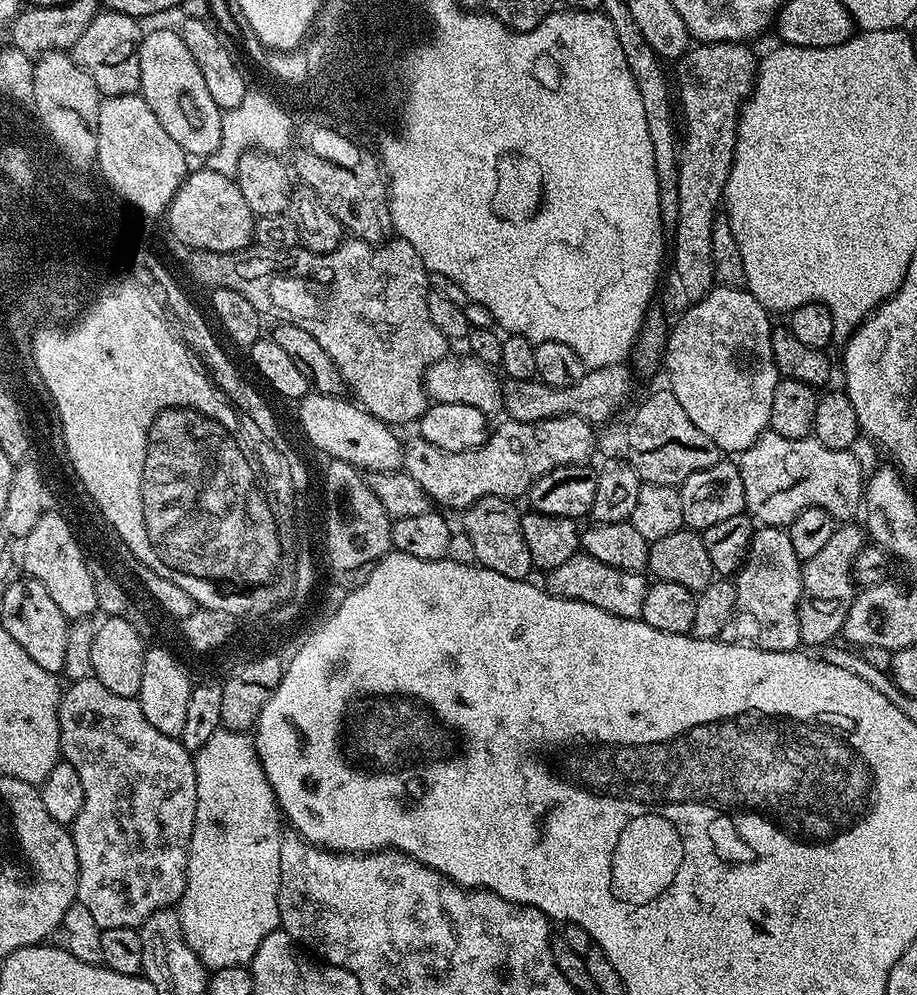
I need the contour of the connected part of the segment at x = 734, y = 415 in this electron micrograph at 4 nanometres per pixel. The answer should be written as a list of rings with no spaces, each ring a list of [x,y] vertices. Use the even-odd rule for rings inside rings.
[[[723,286],[713,287],[708,295],[704,296],[691,305],[692,308],[677,324],[671,325],[668,334],[668,347],[662,357],[663,363],[668,364],[668,380],[670,383],[670,391],[674,394],[674,398],[678,398],[678,402],[682,402],[682,410],[686,410],[686,414],[690,414],[690,422],[694,422],[694,426],[698,426],[698,430],[702,430],[702,434],[706,434],[706,438],[710,438],[710,442],[714,442],[720,447],[721,453],[739,454],[745,452],[753,442],[761,436],[762,433],[770,425],[770,406],[774,402],[774,390],[776,384],[782,379],[780,372],[776,369],[774,362],[774,354],[770,346],[770,334],[772,333],[774,324],[770,322],[770,313],[768,309],[763,308],[752,293],[744,288],[725,288]]]

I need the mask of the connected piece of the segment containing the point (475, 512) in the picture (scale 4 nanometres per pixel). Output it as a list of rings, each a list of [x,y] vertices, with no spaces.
[[[487,496],[481,500],[475,500],[472,505],[463,509],[464,525],[462,531],[469,536],[471,545],[474,546],[476,555],[475,563],[482,568],[494,570],[494,574],[502,574],[506,578],[515,580],[528,580],[533,575],[534,569],[530,550],[522,542],[522,530],[520,529],[521,513],[511,499],[503,496]]]

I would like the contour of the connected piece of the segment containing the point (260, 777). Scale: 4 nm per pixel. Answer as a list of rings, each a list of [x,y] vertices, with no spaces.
[[[227,730],[216,732],[206,742],[206,746],[202,746],[194,753],[194,759],[196,761],[198,802],[196,803],[194,830],[188,847],[188,873],[184,879],[184,892],[180,895],[178,901],[181,928],[184,931],[186,942],[195,950],[206,969],[215,970],[229,968],[230,966],[248,966],[251,965],[258,946],[262,946],[262,938],[266,938],[266,934],[270,934],[280,928],[278,890],[280,889],[280,842],[282,839],[280,824],[282,825],[282,816],[278,811],[276,796],[272,793],[272,787],[266,778],[264,768],[260,764],[260,759],[256,756],[253,741],[245,733]]]

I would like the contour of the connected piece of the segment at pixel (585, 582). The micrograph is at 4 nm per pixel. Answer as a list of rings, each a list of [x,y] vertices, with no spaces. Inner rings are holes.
[[[577,554],[566,558],[562,566],[554,566],[554,570],[550,570],[543,577],[542,584],[552,596],[586,602],[618,618],[639,620],[642,614],[642,602],[646,598],[646,590],[649,586],[649,581],[643,580],[644,578],[639,572],[614,570],[614,566],[606,566],[606,562],[598,562],[598,558]]]

